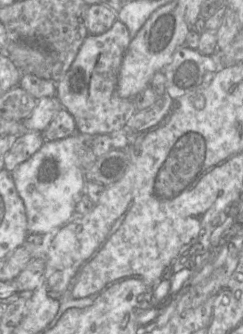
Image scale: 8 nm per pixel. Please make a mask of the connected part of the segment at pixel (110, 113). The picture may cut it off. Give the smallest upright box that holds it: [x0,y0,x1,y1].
[55,19,137,135]

